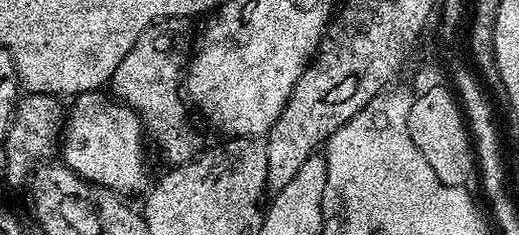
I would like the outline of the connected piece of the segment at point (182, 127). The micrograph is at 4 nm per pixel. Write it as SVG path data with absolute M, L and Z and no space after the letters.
M146 31L138 39L138 43L134 43L130 51L126 51L122 63L118 63L112 76L110 93L117 101L123 101L136 112L151 144L153 141L160 148L161 155L169 161L167 164L175 167L195 159L201 152L202 144L200 145L199 135L192 130L192 125L188 122L189 110L182 100L182 70L186 65L185 58L180 58L168 49L156 49L154 34L155 32Z

